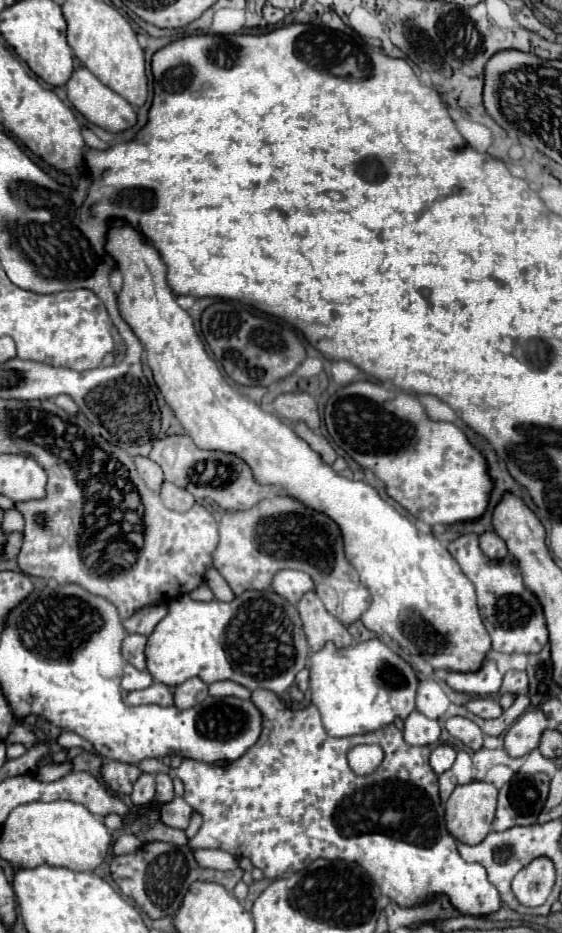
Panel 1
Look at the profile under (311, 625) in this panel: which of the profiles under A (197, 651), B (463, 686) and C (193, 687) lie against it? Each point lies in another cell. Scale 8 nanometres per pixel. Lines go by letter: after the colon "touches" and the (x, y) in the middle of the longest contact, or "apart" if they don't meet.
A: touches (305, 635)
B: apart
C: apart

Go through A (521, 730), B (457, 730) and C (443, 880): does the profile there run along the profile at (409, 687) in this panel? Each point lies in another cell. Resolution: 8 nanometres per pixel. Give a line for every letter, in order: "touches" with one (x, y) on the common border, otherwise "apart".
A: apart
B: apart
C: touches (346, 736)

